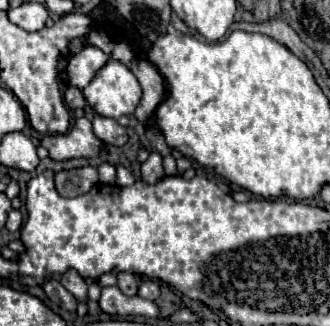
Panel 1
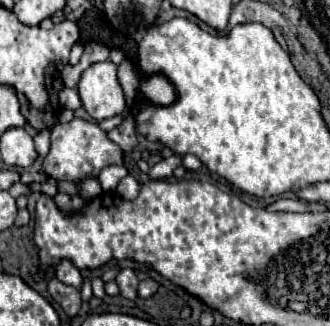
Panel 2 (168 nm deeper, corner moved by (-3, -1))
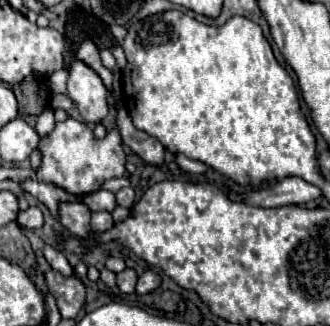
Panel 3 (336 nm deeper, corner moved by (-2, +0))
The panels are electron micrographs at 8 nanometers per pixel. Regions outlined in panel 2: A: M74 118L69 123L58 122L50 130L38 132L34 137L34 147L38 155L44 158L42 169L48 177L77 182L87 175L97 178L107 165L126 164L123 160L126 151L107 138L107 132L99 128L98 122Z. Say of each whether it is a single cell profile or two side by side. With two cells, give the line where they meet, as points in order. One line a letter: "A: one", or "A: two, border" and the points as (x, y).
A: two, border (50, 130), (49, 147), (44, 158)

